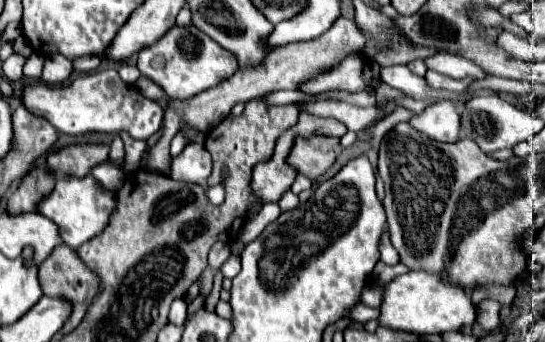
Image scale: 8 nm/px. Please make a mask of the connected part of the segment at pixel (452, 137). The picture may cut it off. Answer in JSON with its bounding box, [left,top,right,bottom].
[410,101,460,141]

